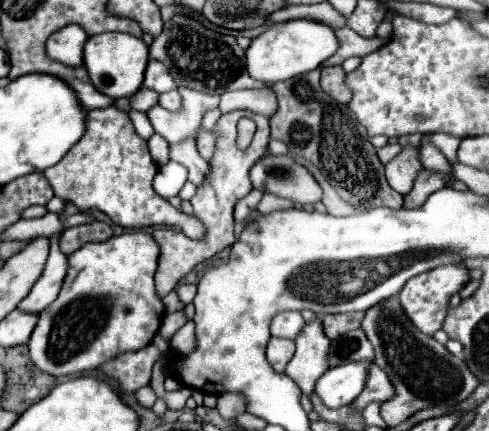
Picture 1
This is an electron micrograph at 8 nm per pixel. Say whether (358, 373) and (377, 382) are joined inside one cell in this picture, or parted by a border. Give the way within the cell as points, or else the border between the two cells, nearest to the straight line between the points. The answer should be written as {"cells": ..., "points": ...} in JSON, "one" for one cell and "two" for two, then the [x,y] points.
{"cells":"two","points":[[353,404],[360,396],[360,393],[363,393],[364,387],[367,385],[369,370],[373,364]]}

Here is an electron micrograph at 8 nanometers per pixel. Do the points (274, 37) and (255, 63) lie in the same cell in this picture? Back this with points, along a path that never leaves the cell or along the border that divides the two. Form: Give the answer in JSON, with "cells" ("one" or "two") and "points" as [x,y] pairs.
{"cells":"one","points":[[261,46]]}

